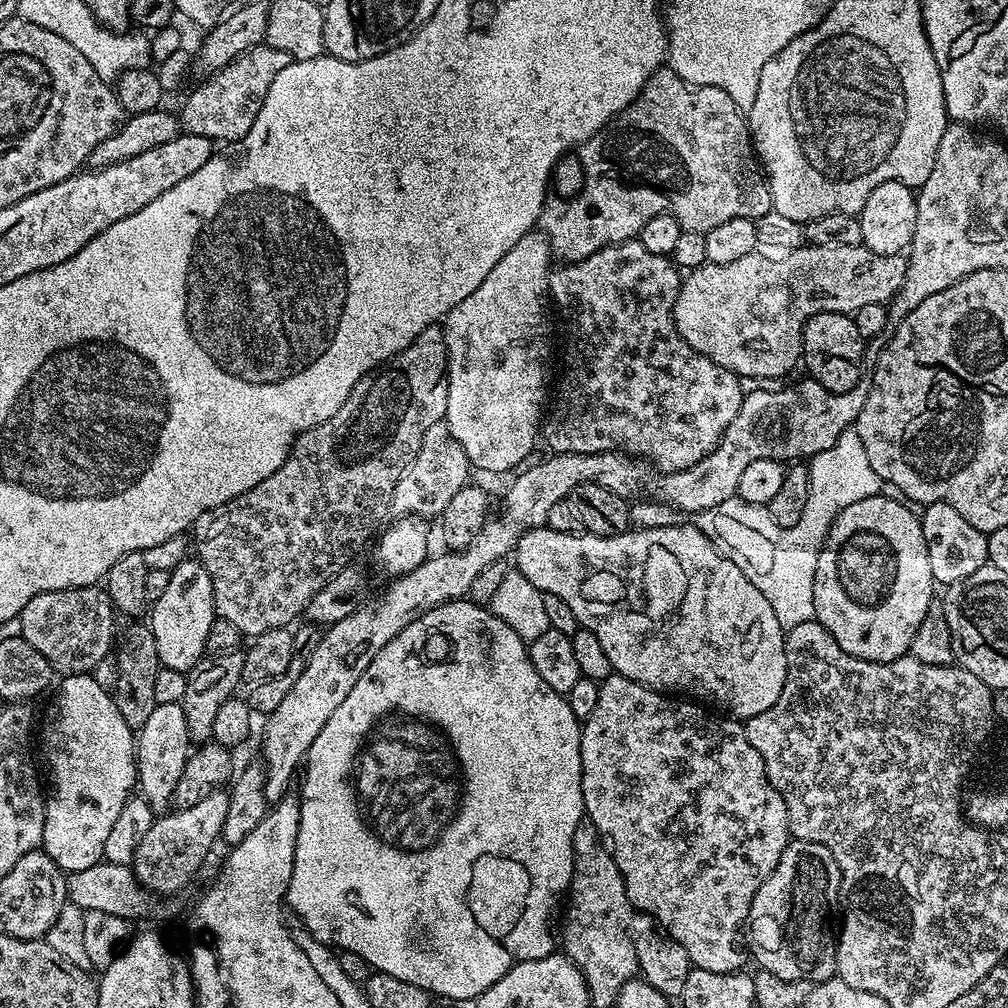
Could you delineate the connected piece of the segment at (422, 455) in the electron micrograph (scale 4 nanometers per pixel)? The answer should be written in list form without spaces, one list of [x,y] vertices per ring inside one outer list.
[[[441,422],[430,426],[426,434],[422,434],[422,446],[418,454],[406,466],[402,478],[398,478],[398,486],[394,486],[394,498],[390,509],[393,517],[423,516],[438,518],[442,510],[446,510],[450,498],[458,494],[465,484],[469,483],[470,465],[466,458],[466,450],[458,446],[458,438],[450,434],[447,424]]]

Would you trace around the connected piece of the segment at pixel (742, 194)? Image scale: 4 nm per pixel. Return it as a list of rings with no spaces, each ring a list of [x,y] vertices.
[[[662,66],[646,82],[644,91],[615,120],[599,128],[584,148],[588,188],[576,204],[544,204],[539,231],[548,235],[553,257],[560,262],[588,258],[611,244],[639,237],[642,226],[658,214],[670,214],[686,232],[709,232],[730,218],[757,220],[772,211],[772,195],[760,161],[752,149],[745,113],[734,106],[734,98],[718,86],[687,84],[670,67]]]

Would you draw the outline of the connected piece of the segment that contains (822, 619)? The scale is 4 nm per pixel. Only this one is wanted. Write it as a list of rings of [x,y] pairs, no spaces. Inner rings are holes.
[[[882,495],[871,496],[862,502],[854,502],[854,506],[846,506],[846,510],[838,514],[838,518],[832,523],[832,529],[828,531],[824,549],[818,554],[818,566],[814,574],[814,610],[816,611],[814,619],[832,635],[834,642],[838,642],[838,646],[842,646],[842,650],[846,650],[846,654],[885,664],[900,656],[909,655],[914,634],[918,634],[918,626],[922,626],[922,618],[926,618],[926,610],[934,603],[932,588],[934,589],[934,581],[930,574],[930,554],[926,554],[926,538],[922,534],[920,517],[910,514],[904,503],[891,501],[890,498]]]

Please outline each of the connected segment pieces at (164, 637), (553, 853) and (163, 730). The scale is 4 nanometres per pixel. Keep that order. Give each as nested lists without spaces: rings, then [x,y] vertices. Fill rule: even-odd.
[[[189,558],[168,573],[170,583],[162,598],[158,598],[150,608],[150,627],[154,634],[154,646],[158,646],[158,658],[163,667],[189,673],[206,654],[206,638],[210,626],[218,619],[214,606],[214,586],[206,566],[199,559]]]
[[[465,598],[465,599],[462,599],[462,600],[451,600],[451,601],[450,601],[450,602],[446,602],[446,603],[445,603],[445,604],[439,604],[439,606],[438,606],[438,607],[437,607],[437,608],[432,608],[432,609],[431,609],[431,610],[429,610],[429,611],[428,611],[428,612],[424,612],[424,613],[423,613],[423,614],[421,614],[421,615],[420,615],[420,616],[418,616],[418,617],[416,617],[416,619],[415,619],[415,620],[411,620],[411,621],[410,621],[410,622],[409,622],[409,623],[408,623],[408,627],[407,627],[407,628],[405,628],[405,629],[404,629],[404,631],[403,631],[403,633],[402,633],[402,634],[401,634],[401,635],[399,635],[399,636],[397,636],[397,637],[396,637],[396,639],[395,639],[395,641],[394,641],[394,642],[393,642],[393,643],[391,643],[391,644],[389,644],[389,645],[388,645],[388,647],[387,647],[387,649],[386,649],[386,650],[385,650],[385,651],[383,651],[383,652],[381,652],[381,653],[380,653],[380,655],[379,655],[379,657],[378,657],[378,658],[377,658],[377,660],[376,660],[376,661],[375,661],[375,662],[374,662],[374,663],[373,663],[373,664],[372,664],[372,666],[371,666],[371,668],[368,668],[368,669],[367,669],[367,670],[365,670],[365,671],[364,671],[364,676],[363,676],[363,677],[362,677],[362,678],[358,678],[358,682],[357,682],[357,683],[356,683],[356,691],[354,691],[354,692],[351,692],[351,694],[349,694],[349,696],[348,696],[348,700],[347,700],[347,701],[346,701],[346,702],[342,702],[342,706],[341,706],[341,707],[340,707],[340,708],[339,708],[339,709],[338,709],[338,710],[334,710],[334,714],[333,714],[333,715],[332,715],[332,722],[331,722],[331,723],[330,723],[330,724],[327,724],[327,726],[326,726],[326,727],[324,727],[324,729],[322,729],[322,730],[318,730],[318,738],[319,738],[319,739],[320,739],[320,786],[312,786],[312,788],[310,788],[310,790],[308,790],[308,794],[298,794],[298,798],[310,798],[310,802],[316,802],[316,804],[318,804],[318,808],[320,808],[320,840],[308,840],[308,842],[297,842],[297,843],[296,843],[296,849],[295,849],[295,850],[294,850],[294,862],[293,862],[293,863],[292,863],[292,877],[291,877],[291,878],[290,878],[290,882],[289,882],[289,883],[288,883],[288,895],[287,895],[287,897],[286,897],[286,904],[287,904],[287,907],[288,907],[288,908],[289,908],[289,909],[291,909],[291,908],[290,908],[290,907],[292,907],[292,908],[293,908],[293,910],[294,910],[294,911],[296,911],[296,912],[297,912],[297,914],[298,914],[298,915],[300,915],[300,921],[299,921],[299,923],[300,923],[300,924],[301,924],[301,925],[303,925],[303,927],[305,927],[305,928],[307,928],[307,929],[308,929],[308,932],[309,932],[309,934],[311,934],[311,936],[313,936],[313,937],[314,937],[314,938],[318,938],[318,942],[322,942],[322,943],[323,943],[323,944],[327,944],[327,945],[328,945],[328,947],[329,947],[329,948],[331,948],[331,949],[333,949],[333,950],[339,950],[339,951],[340,951],[340,952],[344,952],[344,951],[353,951],[353,952],[354,952],[354,954],[358,954],[358,956],[359,956],[359,957],[361,957],[361,958],[364,958],[364,959],[365,959],[365,960],[366,960],[366,962],[368,962],[368,963],[369,963],[369,966],[370,966],[370,967],[371,967],[371,968],[372,968],[372,969],[373,969],[373,970],[375,970],[375,971],[377,971],[377,972],[385,972],[385,973],[386,973],[386,974],[394,974],[394,978],[402,978],[402,982],[411,982],[411,984],[412,984],[412,985],[413,985],[413,986],[422,986],[422,990],[426,990],[426,991],[427,991],[427,992],[428,992],[428,993],[430,993],[430,994],[431,994],[431,995],[432,995],[432,996],[433,996],[433,997],[436,997],[436,998],[439,998],[439,996],[445,996],[445,998],[446,998],[446,999],[448,999],[448,1000],[468,1000],[468,1002],[472,1002],[472,1001],[475,1001],[475,999],[476,999],[476,997],[477,997],[477,996],[481,996],[481,994],[483,994],[483,992],[485,992],[485,991],[486,991],[486,990],[490,990],[490,986],[494,986],[494,982],[498,982],[498,978],[502,978],[502,977],[503,977],[503,976],[505,976],[505,975],[506,975],[506,973],[507,973],[507,972],[509,972],[509,971],[510,971],[510,970],[511,970],[511,968],[512,968],[512,966],[513,966],[513,964],[521,964],[521,963],[522,963],[522,962],[526,962],[526,961],[527,961],[527,960],[537,960],[537,959],[538,959],[538,958],[546,958],[546,957],[547,957],[547,956],[550,956],[550,955],[553,955],[553,952],[554,952],[554,948],[552,948],[552,915],[554,915],[554,914],[555,914],[555,912],[556,912],[556,907],[558,907],[558,906],[559,906],[559,904],[560,904],[560,907],[561,907],[561,904],[562,904],[562,897],[563,897],[563,896],[564,896],[564,895],[565,895],[565,893],[567,893],[567,891],[568,891],[568,889],[569,889],[569,887],[570,887],[570,885],[571,885],[571,882],[572,882],[572,858],[573,858],[573,855],[572,855],[572,847],[573,847],[573,846],[574,846],[574,830],[578,830],[578,826],[579,826],[579,825],[580,825],[580,822],[581,822],[581,820],[583,820],[583,819],[585,819],[585,816],[586,816],[586,813],[585,813],[585,811],[584,811],[584,799],[583,799],[583,798],[582,798],[582,750],[581,750],[581,749],[580,749],[580,730],[581,730],[581,727],[582,727],[582,724],[581,724],[581,721],[579,721],[579,720],[577,720],[577,719],[576,719],[576,715],[575,715],[575,714],[574,714],[574,710],[570,710],[570,706],[569,706],[569,705],[568,705],[568,702],[567,702],[567,699],[565,699],[565,697],[564,697],[564,696],[563,696],[563,695],[561,695],[561,693],[558,693],[558,692],[556,692],[556,691],[554,691],[554,690],[553,690],[553,688],[551,688],[551,687],[550,687],[550,686],[546,686],[546,682],[542,682],[542,678],[541,678],[541,677],[540,677],[540,675],[539,675],[539,674],[538,674],[538,670],[534,670],[534,662],[530,662],[530,658],[529,658],[529,657],[528,657],[528,644],[527,644],[527,643],[526,643],[526,642],[525,642],[525,641],[524,641],[524,640],[523,640],[523,638],[521,638],[521,636],[519,636],[519,635],[518,635],[518,634],[514,634],[514,630],[510,630],[510,626],[506,626],[506,622],[502,622],[502,618],[498,618],[498,617],[497,617],[497,616],[496,616],[496,615],[494,615],[494,613],[492,613],[492,612],[491,612],[491,611],[490,611],[490,610],[489,610],[489,609],[488,609],[488,608],[487,608],[487,607],[484,607],[484,606],[481,606],[481,605],[478,605],[478,604],[474,604],[474,603],[472,603],[472,601],[471,601],[471,600],[469,600],[469,599],[467,599],[467,598]]]
[[[183,703],[157,704],[150,718],[146,718],[144,725],[139,728],[135,741],[139,795],[147,800],[153,813],[167,813],[172,804],[174,786],[178,786],[178,780],[182,778],[182,770],[186,770],[186,762],[190,755],[190,741]]]

